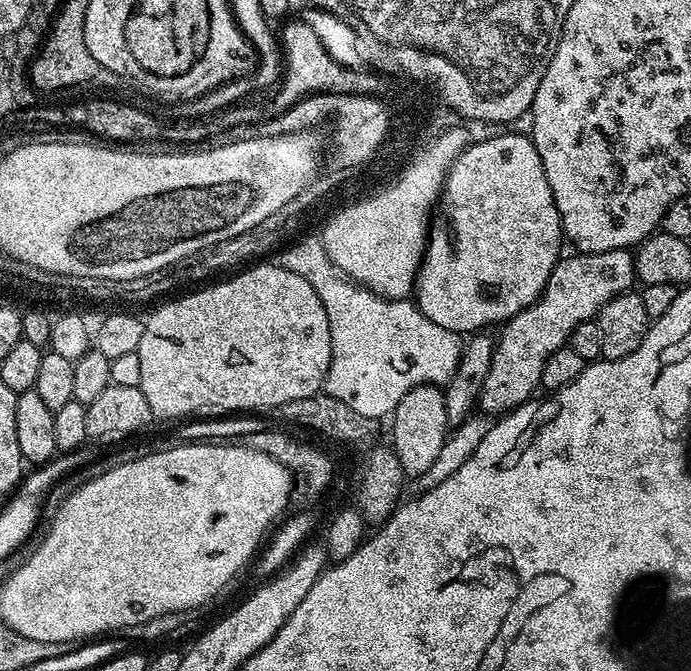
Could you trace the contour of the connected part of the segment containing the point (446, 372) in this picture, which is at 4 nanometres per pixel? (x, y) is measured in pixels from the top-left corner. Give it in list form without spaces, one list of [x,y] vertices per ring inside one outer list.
[[[319,235],[290,245],[278,260],[286,270],[302,274],[322,298],[322,306],[326,306],[332,343],[330,370],[323,386],[327,395],[346,402],[358,414],[376,418],[380,400],[389,400],[389,405],[395,406],[411,388],[423,384],[447,385],[463,354],[465,341],[461,333],[430,322],[411,299],[388,300],[337,274]]]

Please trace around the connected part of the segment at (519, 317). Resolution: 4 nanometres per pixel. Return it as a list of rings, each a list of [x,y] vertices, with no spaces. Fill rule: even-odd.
[[[619,248],[618,250],[606,250],[605,252],[582,252],[579,254],[565,255],[563,258],[557,260],[554,270],[550,274],[550,278],[546,282],[546,286],[542,290],[542,294],[530,306],[526,306],[526,310],[522,310],[518,314],[511,316],[508,321],[499,329],[500,338],[498,336],[498,343],[493,350],[492,365],[489,368],[489,373],[486,374],[485,382],[482,383],[480,397],[478,401],[479,411],[488,418],[499,418],[512,411],[513,408],[518,408],[522,404],[527,404],[529,400],[537,395],[540,388],[540,379],[542,378],[542,366],[546,362],[546,358],[550,358],[550,354],[554,354],[554,350],[565,347],[570,338],[570,334],[574,334],[574,330],[578,330],[578,326],[587,320],[596,320],[600,315],[602,306],[606,306],[606,302],[610,302],[615,296],[621,296],[622,293],[629,291],[637,283],[636,279],[636,261],[633,253],[627,248]]]

